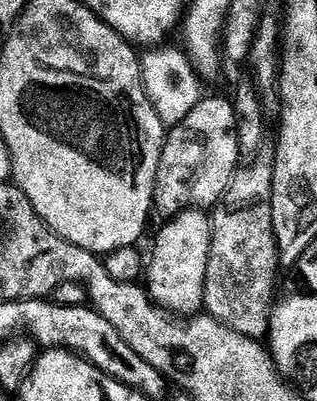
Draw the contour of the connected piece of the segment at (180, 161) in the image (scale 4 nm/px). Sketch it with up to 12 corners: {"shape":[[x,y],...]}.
{"shape":[[229,96],[166,134],[154,203],[217,205],[240,169]]}

